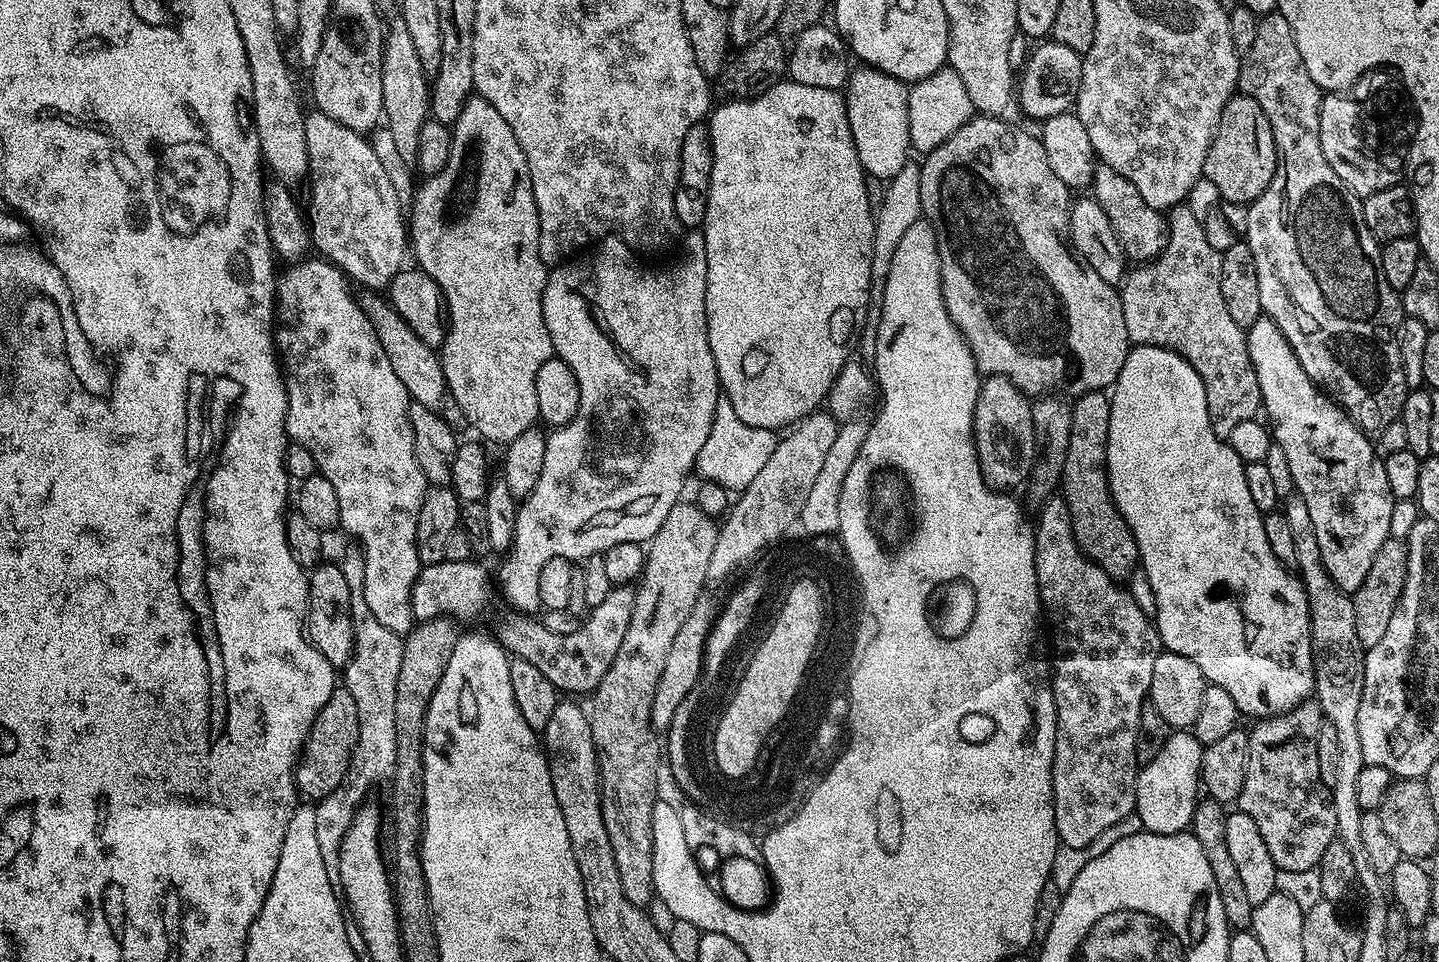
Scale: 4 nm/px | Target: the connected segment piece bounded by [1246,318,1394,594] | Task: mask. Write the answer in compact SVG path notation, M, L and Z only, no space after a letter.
M1267 318L1255 320L1253 324L1246 329L1246 335L1248 338L1248 349L1250 350L1250 362L1254 366L1254 374L1258 378L1258 386L1260 387L1262 408L1265 413L1268 411L1266 420L1270 425L1273 441L1282 448L1290 464L1290 472L1293 475L1295 491L1302 498L1306 498L1306 506L1310 510L1310 522L1314 522L1314 530L1318 538L1318 550L1320 551L1320 557L1324 563L1324 570L1328 573L1328 579L1331 580L1340 591L1349 594L1356 592L1358 586L1362 586L1362 582L1366 582L1366 573L1370 571L1370 565L1374 563L1374 554L1378 554L1382 542L1386 542L1390 538L1388 531L1390 530L1390 516L1394 501L1392 499L1392 491L1390 490L1390 482L1386 482L1386 470L1384 469L1384 461L1381 453L1378 451L1377 445L1373 443L1373 441L1372 444L1368 441L1371 439L1350 419L1348 413L1345 412L1328 393L1320 390L1319 386L1306 374L1306 370L1302 370L1302 364L1298 362L1298 358L1294 352L1290 350L1286 338L1282 334L1282 330L1278 330L1278 326L1272 320Z

